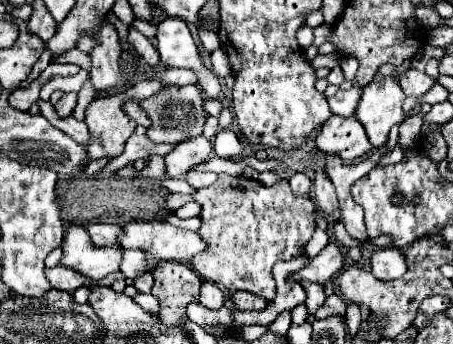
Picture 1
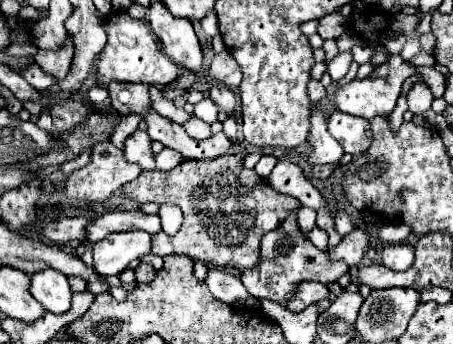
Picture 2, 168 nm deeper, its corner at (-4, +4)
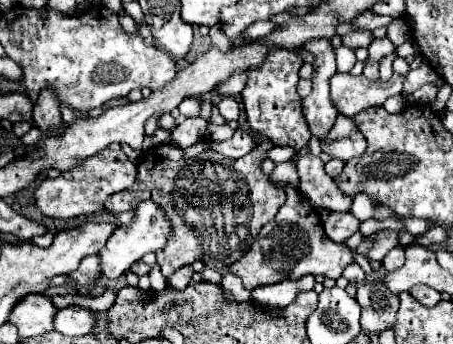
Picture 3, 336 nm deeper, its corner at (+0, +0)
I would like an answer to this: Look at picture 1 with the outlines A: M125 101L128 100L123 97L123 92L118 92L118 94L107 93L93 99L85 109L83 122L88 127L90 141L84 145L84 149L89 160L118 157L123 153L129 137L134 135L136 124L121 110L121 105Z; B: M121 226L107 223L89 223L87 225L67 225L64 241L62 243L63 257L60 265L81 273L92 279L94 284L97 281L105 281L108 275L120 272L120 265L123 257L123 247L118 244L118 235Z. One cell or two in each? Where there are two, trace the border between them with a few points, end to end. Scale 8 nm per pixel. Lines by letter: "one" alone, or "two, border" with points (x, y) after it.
A: one
B: two, border (81, 226), (85, 229), (90, 239), (99, 246), (118, 244)

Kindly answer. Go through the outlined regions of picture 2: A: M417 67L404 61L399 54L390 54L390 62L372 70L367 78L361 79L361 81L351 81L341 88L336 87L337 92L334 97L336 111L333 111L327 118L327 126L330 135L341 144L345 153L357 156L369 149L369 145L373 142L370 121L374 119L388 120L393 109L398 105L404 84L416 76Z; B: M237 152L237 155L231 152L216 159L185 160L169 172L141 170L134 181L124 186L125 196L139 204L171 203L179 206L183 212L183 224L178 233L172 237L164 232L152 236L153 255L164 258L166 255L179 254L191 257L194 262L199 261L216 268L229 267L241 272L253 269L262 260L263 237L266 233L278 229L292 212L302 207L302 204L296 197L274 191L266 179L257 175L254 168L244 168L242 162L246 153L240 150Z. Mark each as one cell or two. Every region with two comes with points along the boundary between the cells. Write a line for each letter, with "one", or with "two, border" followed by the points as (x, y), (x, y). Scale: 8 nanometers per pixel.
A: two, border (336, 110), (361, 116), (369, 121)
B: one

